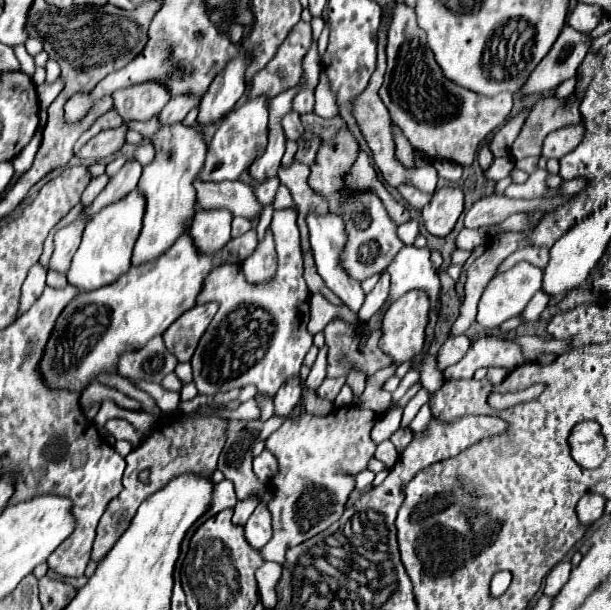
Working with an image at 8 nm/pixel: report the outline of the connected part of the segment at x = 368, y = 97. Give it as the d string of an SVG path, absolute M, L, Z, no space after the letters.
M383 19L381 23L381 29L379 29L379 53L377 53L377 69L375 73L371 75L371 81L367 85L367 89L361 93L361 97L353 103L353 115L363 131L363 137L369 145L369 149L373 151L373 159L375 159L375 165L379 167L379 171L383 173L383 179L391 185L391 187L399 187L399 185L413 185L425 193L433 193L433 189L437 187L437 171L433 169L433 165L427 165L423 169L407 169L403 167L397 157L395 157L395 145L393 145L393 135L391 135L391 121L389 121L389 111L385 109L381 97L377 95L381 83L383 83L383 75L385 75L385 43L387 43L387 27L389 27L389 21Z

